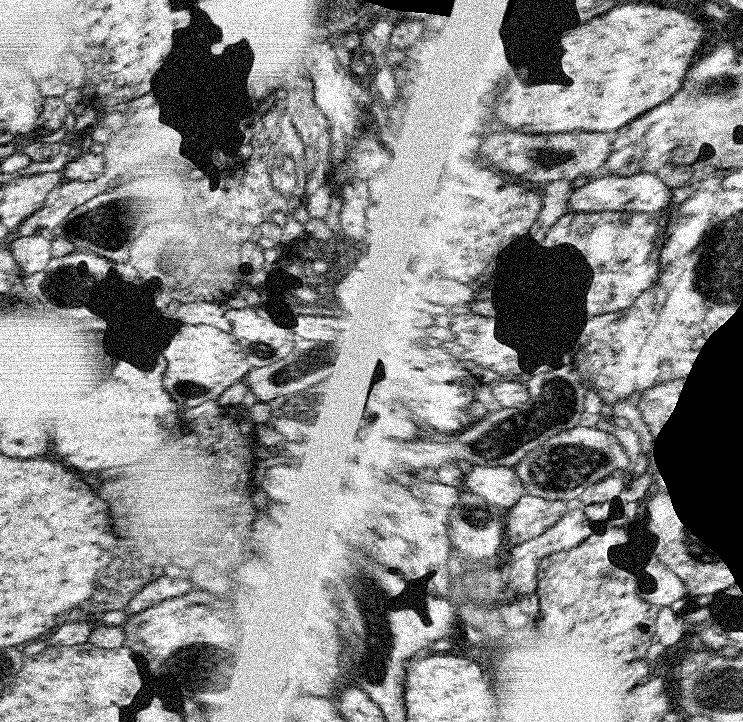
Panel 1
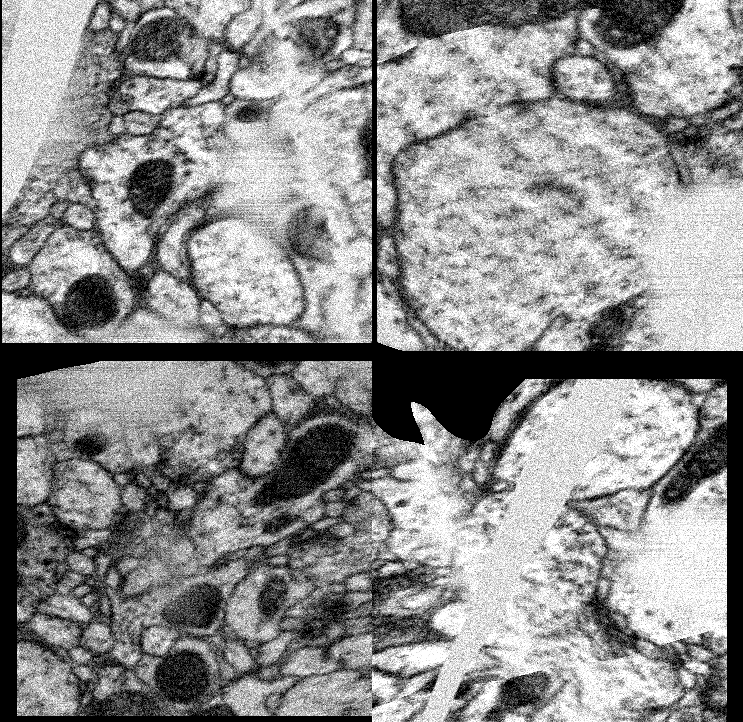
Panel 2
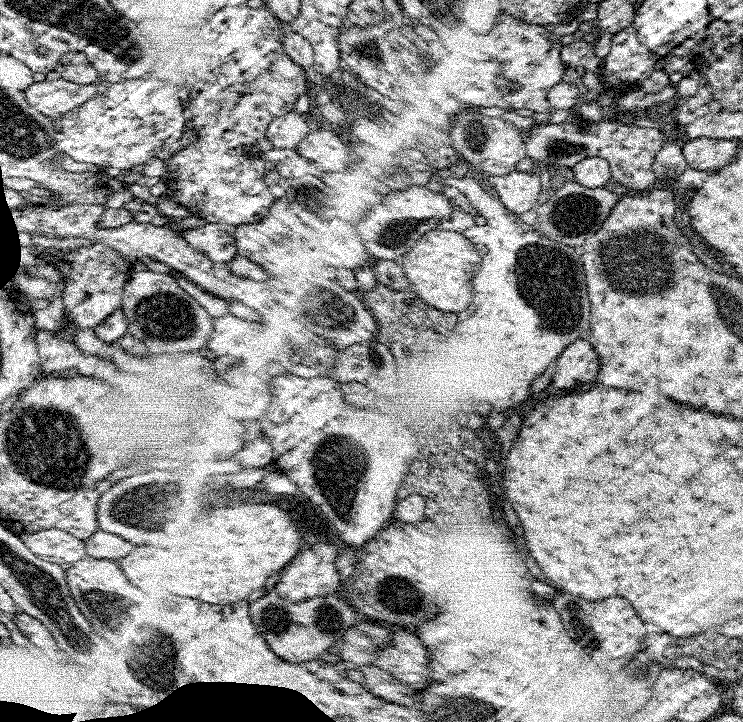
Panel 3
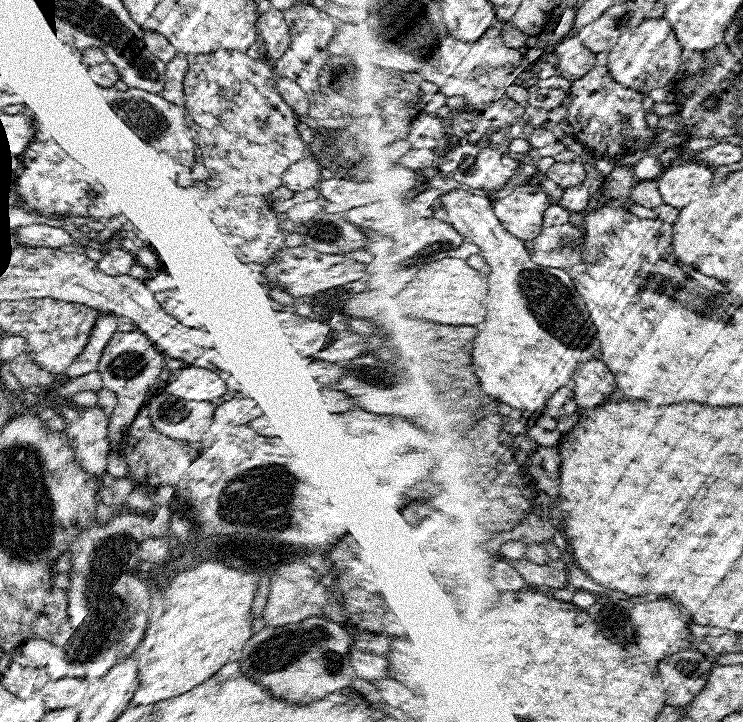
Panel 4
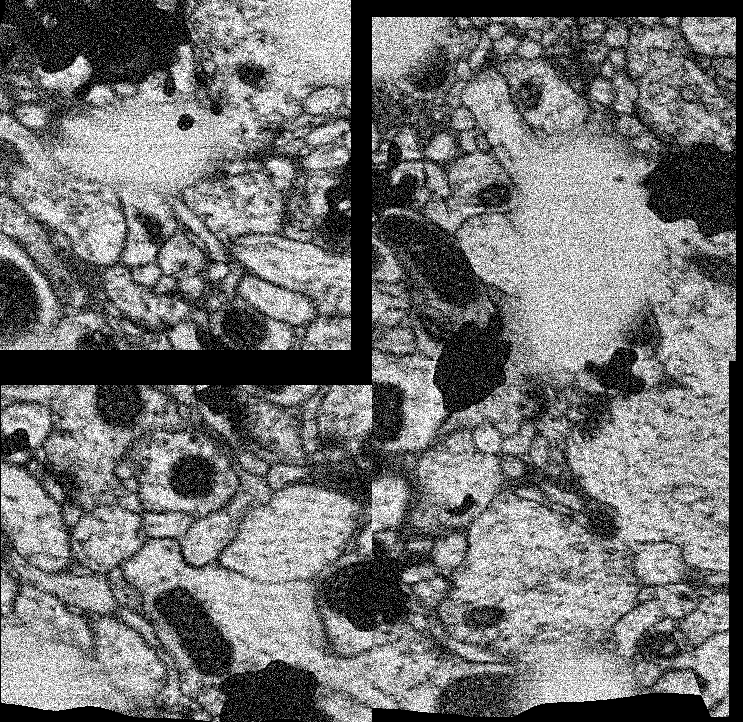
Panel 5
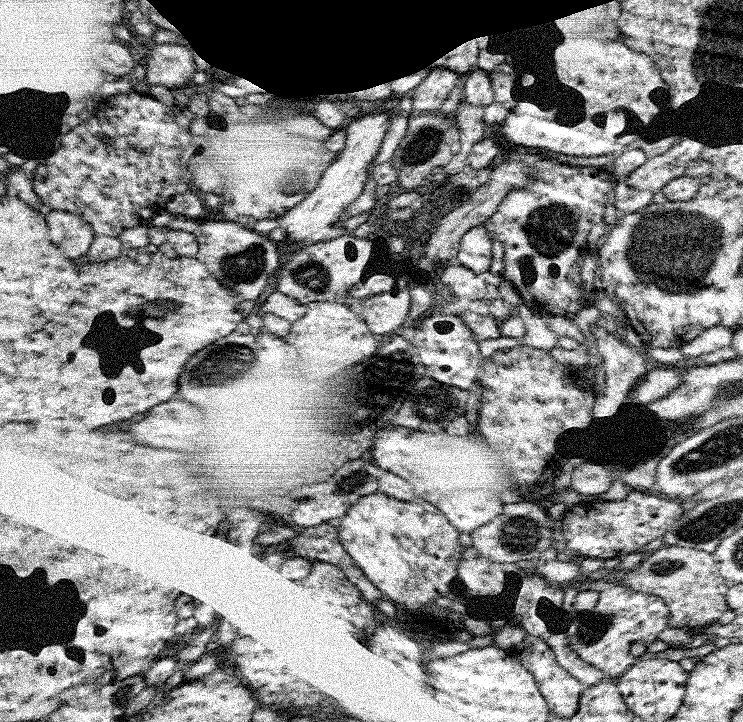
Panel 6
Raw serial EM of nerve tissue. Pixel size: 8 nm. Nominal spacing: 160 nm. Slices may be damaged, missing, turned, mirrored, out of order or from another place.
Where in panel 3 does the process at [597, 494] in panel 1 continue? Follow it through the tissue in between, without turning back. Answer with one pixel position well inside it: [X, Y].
[96, 278]

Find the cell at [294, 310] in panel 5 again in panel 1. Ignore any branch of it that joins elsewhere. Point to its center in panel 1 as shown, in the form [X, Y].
[502, 486]

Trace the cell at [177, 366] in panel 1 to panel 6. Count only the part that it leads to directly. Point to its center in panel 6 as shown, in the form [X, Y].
[332, 337]

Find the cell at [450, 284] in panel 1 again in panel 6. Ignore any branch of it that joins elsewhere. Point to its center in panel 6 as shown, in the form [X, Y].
[477, 250]

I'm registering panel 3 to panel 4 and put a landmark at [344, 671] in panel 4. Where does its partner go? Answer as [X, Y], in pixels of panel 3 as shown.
[325, 648]

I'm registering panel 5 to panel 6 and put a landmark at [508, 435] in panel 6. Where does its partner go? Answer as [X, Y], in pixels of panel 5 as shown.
[262, 237]

